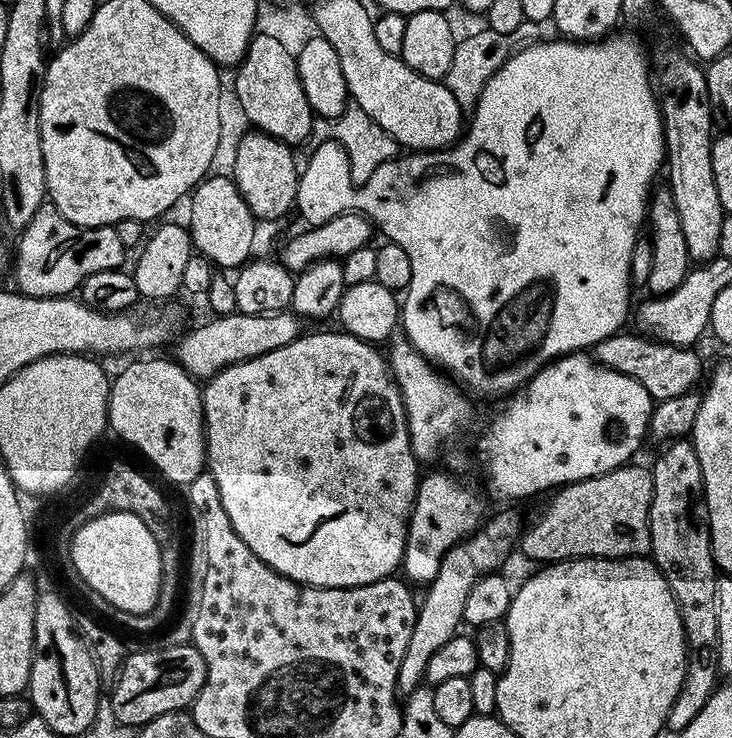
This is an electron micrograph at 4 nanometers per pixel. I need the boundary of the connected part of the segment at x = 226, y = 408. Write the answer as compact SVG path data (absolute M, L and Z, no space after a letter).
M343 330L335 331L312 332L309 336L308 333L301 334L294 342L282 346L282 350L270 350L270 354L223 368L203 385L206 468L218 486L220 501L226 510L226 518L230 518L230 526L238 538L242 538L242 542L246 542L246 546L250 546L250 550L254 550L254 554L266 562L266 566L299 584L319 588L353 588L389 579L395 573L392 571L395 568L397 571L403 565L408 541L408 519L412 517L422 472L416 469L418 461L412 453L404 399L396 379L392 377L385 353L380 353L375 343L360 340Z

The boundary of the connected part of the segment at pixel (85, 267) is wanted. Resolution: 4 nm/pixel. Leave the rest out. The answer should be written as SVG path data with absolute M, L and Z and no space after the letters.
M45 202L40 209L37 210L37 213L30 218L30 222L25 225L22 231L19 233L20 236L20 245L15 245L14 248L14 268L16 264L16 284L15 287L19 291L23 292L26 296L36 296L40 300L46 298L47 296L63 296L67 297L69 294L75 293L79 289L80 285L83 284L86 278L90 278L90 274L98 274L102 270L114 270L115 268L123 269L124 256L126 256L126 249L122 246L122 242L118 238L115 227L109 226L106 228L83 228L78 226L74 222L67 220L63 214L61 214L51 202Z

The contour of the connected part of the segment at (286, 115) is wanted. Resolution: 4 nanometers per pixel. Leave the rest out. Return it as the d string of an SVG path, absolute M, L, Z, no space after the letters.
M255 33L236 71L233 77L235 90L249 125L287 144L295 144L307 136L314 113L299 79L297 57L277 39Z

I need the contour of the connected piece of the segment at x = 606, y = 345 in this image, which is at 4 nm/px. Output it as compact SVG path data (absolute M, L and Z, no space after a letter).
M628 330L606 338L594 346L596 363L642 382L652 396L653 401L672 399L676 395L686 394L697 387L696 379L700 376L700 360L695 356L691 347L676 347L672 344L661 343L643 334L633 334Z

